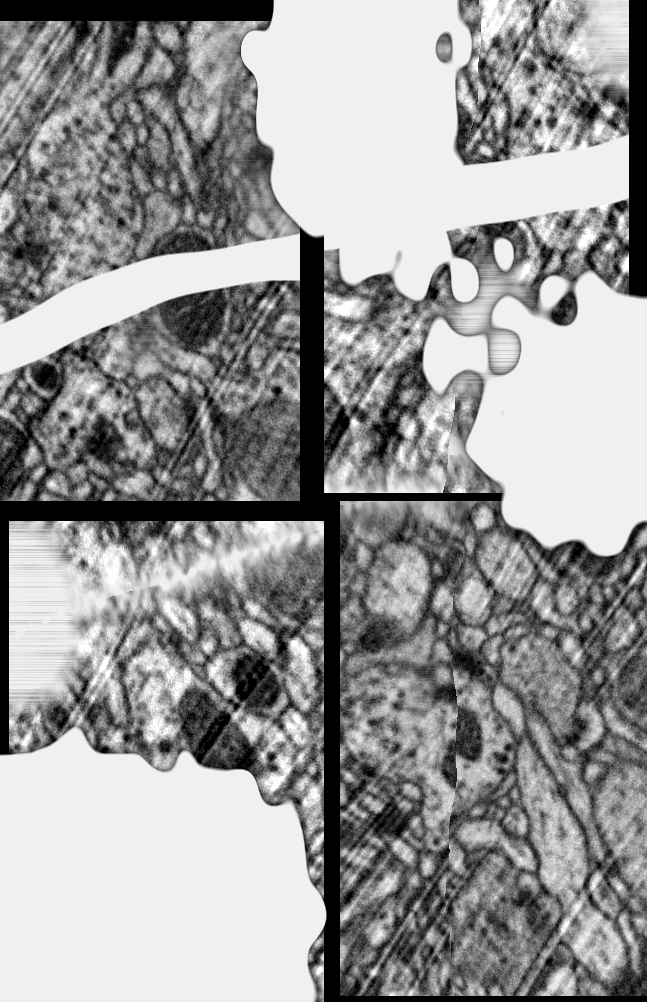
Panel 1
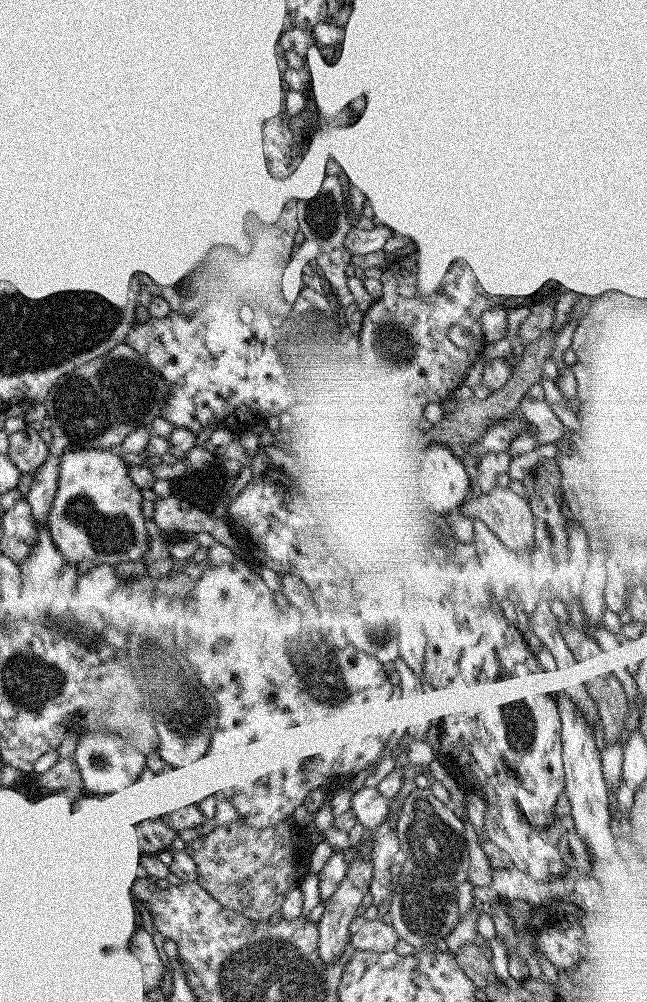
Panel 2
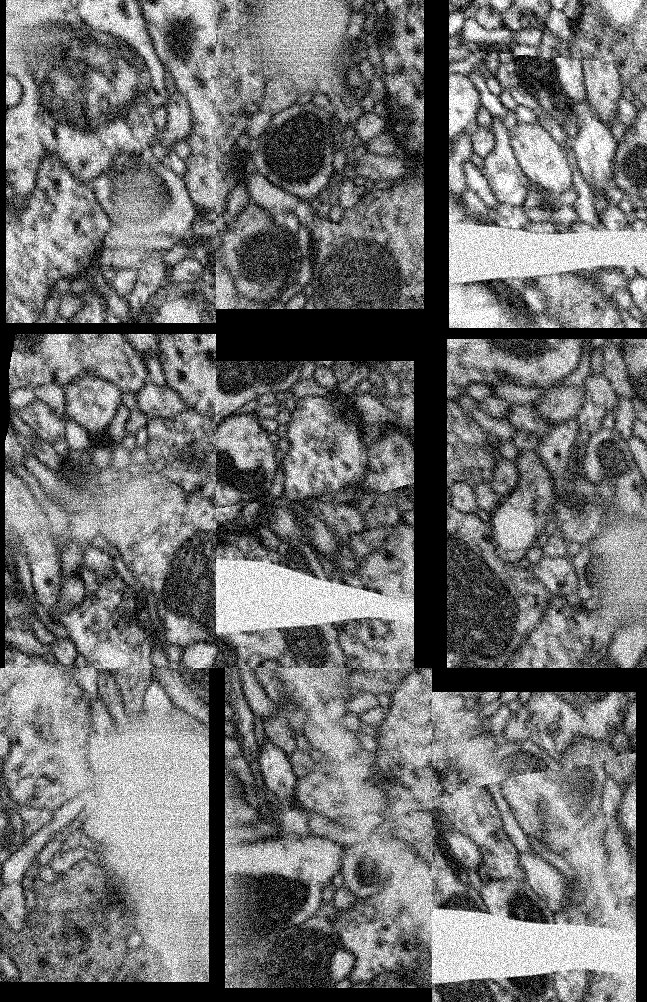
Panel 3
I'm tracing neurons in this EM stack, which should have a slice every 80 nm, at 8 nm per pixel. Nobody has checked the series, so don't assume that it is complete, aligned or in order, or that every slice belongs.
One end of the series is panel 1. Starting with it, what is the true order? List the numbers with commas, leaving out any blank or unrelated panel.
1, 3, 2

